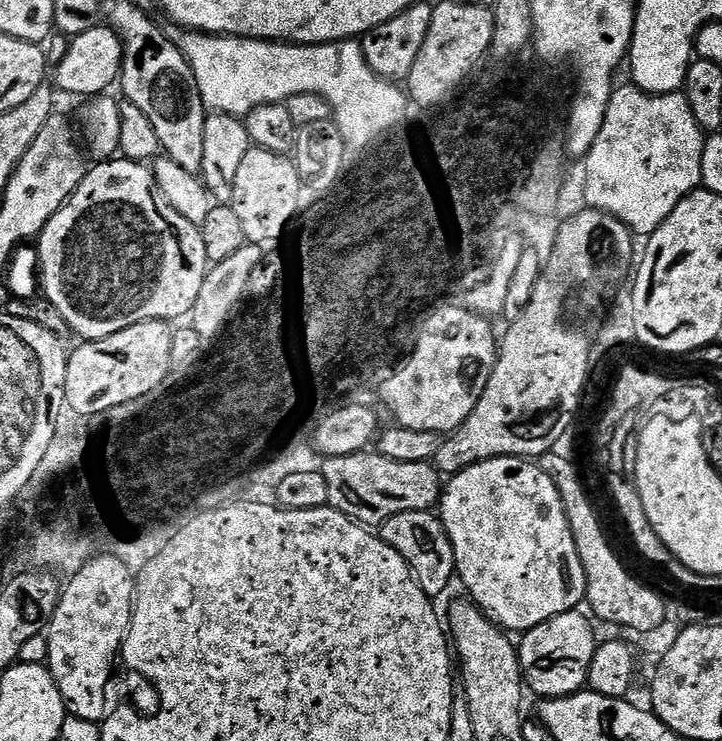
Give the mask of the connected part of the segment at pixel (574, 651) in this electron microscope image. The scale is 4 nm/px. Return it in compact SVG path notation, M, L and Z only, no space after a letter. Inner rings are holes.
M573 610L558 614L519 637L522 680L531 691L533 688L537 692L537 697L572 696L587 685L590 662L596 653L598 637L592 633L593 621L582 613L583 611Z

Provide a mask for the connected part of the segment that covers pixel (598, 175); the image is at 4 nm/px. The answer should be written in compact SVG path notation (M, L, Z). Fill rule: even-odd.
M617 87L613 91L602 130L598 130L594 146L590 146L587 156L583 157L583 203L618 218L637 237L647 238L656 233L658 226L662 226L666 218L670 218L674 206L678 206L682 198L701 187L702 150L706 136L700 131L683 91L651 96L641 88L627 87Z

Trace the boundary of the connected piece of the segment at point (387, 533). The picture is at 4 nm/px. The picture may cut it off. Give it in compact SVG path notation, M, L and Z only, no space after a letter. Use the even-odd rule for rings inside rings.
M406 510L406 514L394 514L385 524L379 525L378 535L385 540L390 547L398 550L406 562L406 566L412 571L412 577L418 582L418 586L430 598L437 598L448 588L448 583L456 576L456 559L454 558L454 546L444 529L444 523L440 521L435 511Z

